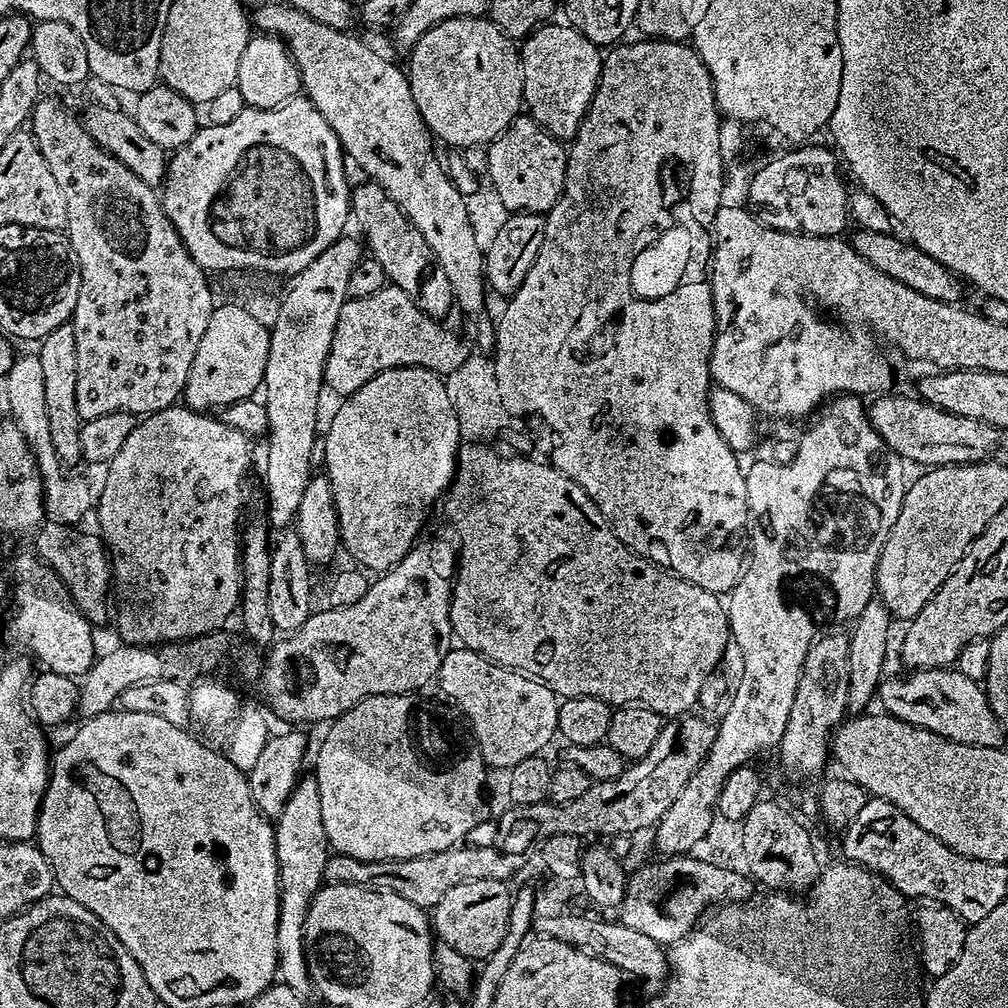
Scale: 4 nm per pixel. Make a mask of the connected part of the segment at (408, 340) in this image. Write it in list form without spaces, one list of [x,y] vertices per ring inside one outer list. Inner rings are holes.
[[[385,286],[371,300],[349,299],[340,311],[324,383],[343,398],[351,398],[393,370],[415,368],[433,374],[456,373],[470,355],[469,345],[440,327],[444,326],[421,315],[402,290],[391,286]]]

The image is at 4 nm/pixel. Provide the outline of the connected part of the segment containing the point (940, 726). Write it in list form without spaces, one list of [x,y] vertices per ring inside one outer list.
[[[932,668],[913,674],[904,674],[901,680],[885,679],[878,693],[887,715],[903,724],[913,724],[916,728],[930,730],[943,740],[965,744],[975,748],[999,748],[1005,742],[1001,717],[990,706],[987,691],[979,683],[966,678],[957,670]]]

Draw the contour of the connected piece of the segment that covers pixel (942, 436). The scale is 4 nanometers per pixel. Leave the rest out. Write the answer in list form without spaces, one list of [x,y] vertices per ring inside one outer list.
[[[884,394],[870,408],[874,430],[884,440],[888,452],[909,465],[921,464],[921,469],[944,468],[948,464],[983,464],[995,461],[1004,452],[1005,429],[986,422],[943,412],[927,400],[897,394]]]

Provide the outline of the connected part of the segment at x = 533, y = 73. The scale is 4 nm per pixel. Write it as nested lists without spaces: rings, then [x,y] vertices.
[[[561,23],[562,25],[551,24],[537,28],[519,45],[520,77],[524,91],[522,104],[527,115],[531,116],[549,137],[560,142],[568,142],[575,136],[580,128],[581,120],[588,113],[588,107],[592,104],[596,93],[596,84],[600,81],[602,56],[596,53],[599,52],[597,45],[591,44],[575,28],[565,26],[563,23]]]

